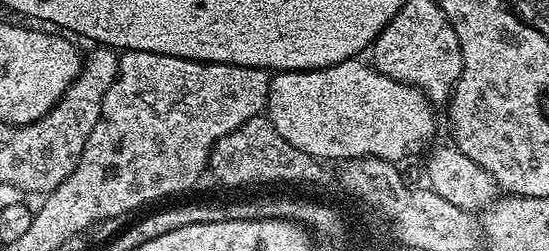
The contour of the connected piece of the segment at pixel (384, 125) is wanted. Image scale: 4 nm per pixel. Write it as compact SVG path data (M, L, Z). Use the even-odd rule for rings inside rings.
M363 58L346 60L328 68L314 68L308 72L277 72L271 77L267 95L266 119L289 142L305 154L320 162L327 160L353 160L364 158L402 162L410 152L422 144L430 145L435 136L435 112L426 94L409 84L399 84L393 78L381 74Z

